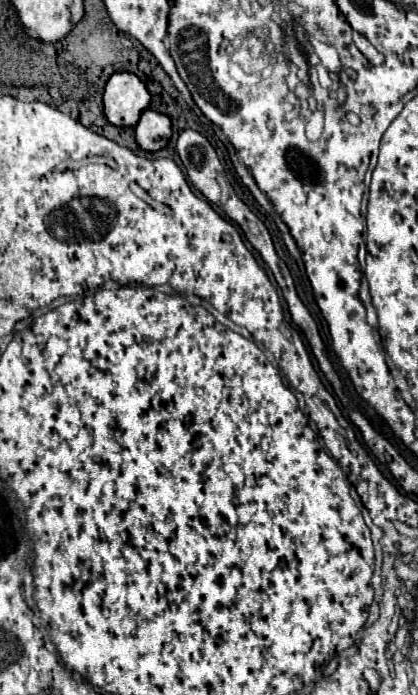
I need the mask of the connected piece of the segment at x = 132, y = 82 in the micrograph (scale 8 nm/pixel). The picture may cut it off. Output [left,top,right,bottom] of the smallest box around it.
[105,72,151,128]

